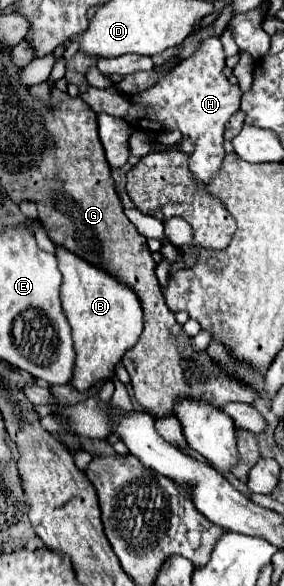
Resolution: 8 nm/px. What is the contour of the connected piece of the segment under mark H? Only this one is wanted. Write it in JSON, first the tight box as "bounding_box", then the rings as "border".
{"bounding_box":[81,37,243,185],"border":[[[207,37],[201,41],[201,45],[195,49],[191,57],[183,59],[167,75],[167,79],[159,81],[157,85],[143,93],[123,95],[115,87],[111,89],[89,87],[85,93],[81,93],[81,99],[91,109],[95,109],[95,113],[109,113],[127,119],[137,130],[151,130],[153,127],[177,129],[183,133],[183,137],[191,139],[193,143],[201,143],[201,149],[193,149],[193,153],[189,153],[189,171],[195,175],[195,179],[209,185],[213,177],[219,173],[223,159],[227,155],[223,149],[225,125],[229,117],[239,109],[239,101],[243,95],[237,85],[231,85],[227,77],[223,77],[223,67],[225,53],[221,39]]]}

